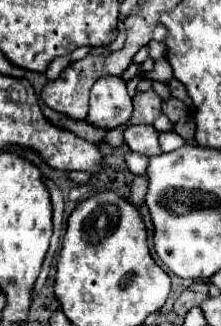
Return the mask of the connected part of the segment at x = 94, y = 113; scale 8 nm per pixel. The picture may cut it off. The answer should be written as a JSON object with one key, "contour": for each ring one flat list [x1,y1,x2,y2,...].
{"contour":[[118,77,98,79,90,93,90,115,88,123,100,129,114,129,124,125,132,115,132,99,128,95,126,83]]}

